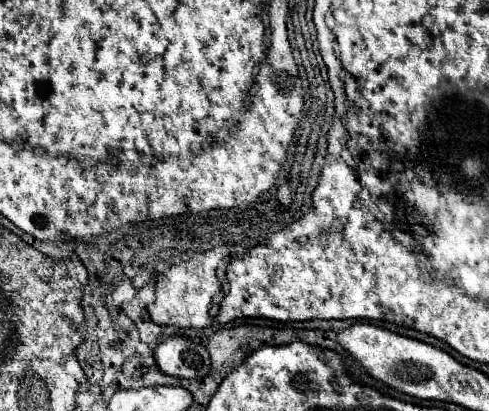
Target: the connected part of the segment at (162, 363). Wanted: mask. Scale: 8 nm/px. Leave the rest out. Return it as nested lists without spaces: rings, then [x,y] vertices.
[[[170,337],[158,345],[156,353],[158,367],[174,377],[194,379],[204,377],[210,371],[210,353],[204,345],[194,345],[184,337]]]

